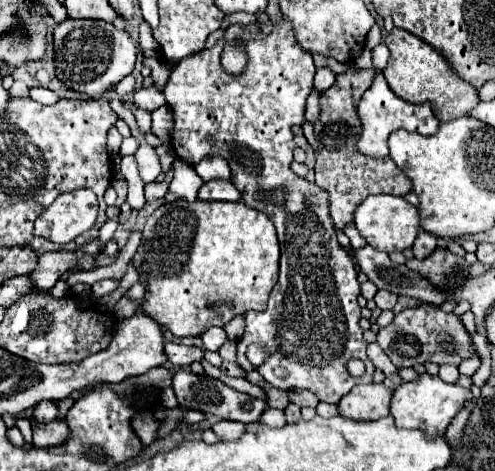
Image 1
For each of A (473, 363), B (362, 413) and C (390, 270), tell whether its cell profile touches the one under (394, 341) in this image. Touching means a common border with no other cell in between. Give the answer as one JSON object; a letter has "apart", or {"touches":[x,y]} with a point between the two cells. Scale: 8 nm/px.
{"A":{"touches":[466,358]},"B":"apart","C":{"touches":[431,303]}}

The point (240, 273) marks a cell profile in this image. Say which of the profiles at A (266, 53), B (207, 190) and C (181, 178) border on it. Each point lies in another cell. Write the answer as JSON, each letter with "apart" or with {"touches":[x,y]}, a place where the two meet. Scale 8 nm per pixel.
{"A":{"touches":[279,251]},"B":{"touches":[218,200]},"C":{"touches":[186,199]}}

